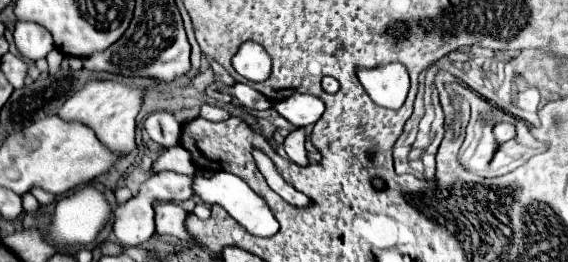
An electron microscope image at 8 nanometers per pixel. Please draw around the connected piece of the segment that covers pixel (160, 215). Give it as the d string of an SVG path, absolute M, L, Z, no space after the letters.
M156 203L154 205L156 233L172 235L182 241L190 241L190 243L200 245L190 235L186 235L186 229L184 229L186 217L188 217L188 213L174 203Z

